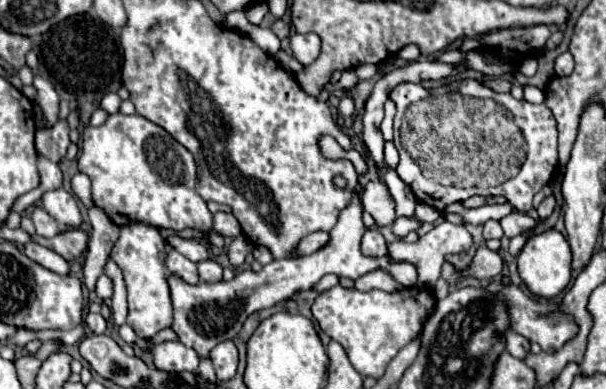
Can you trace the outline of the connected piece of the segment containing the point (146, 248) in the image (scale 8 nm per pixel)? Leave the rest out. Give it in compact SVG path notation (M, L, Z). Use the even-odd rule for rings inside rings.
M128 223L120 227L120 237L112 247L110 257L118 263L124 273L128 287L128 325L138 337L154 337L158 331L170 327L172 323L172 303L166 283L164 267L164 239L158 229L148 223Z

